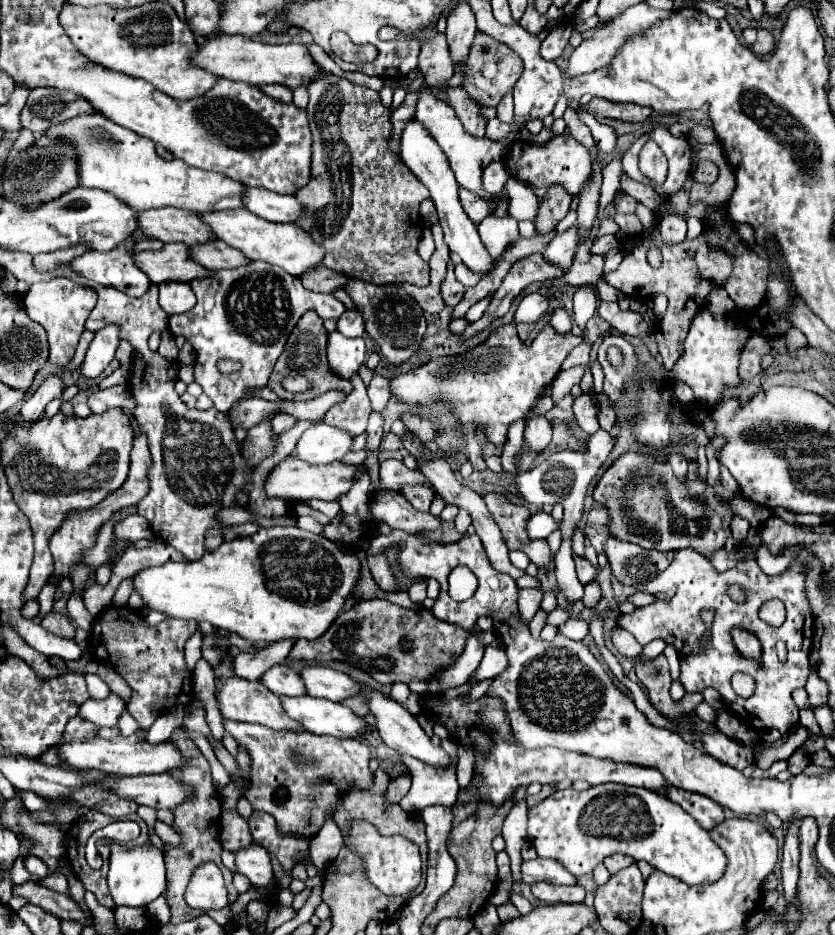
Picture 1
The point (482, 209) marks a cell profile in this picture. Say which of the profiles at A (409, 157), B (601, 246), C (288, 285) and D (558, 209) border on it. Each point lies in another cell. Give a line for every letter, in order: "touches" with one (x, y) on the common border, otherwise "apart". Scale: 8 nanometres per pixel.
A: touches (464, 208)
B: apart
C: apart
D: apart

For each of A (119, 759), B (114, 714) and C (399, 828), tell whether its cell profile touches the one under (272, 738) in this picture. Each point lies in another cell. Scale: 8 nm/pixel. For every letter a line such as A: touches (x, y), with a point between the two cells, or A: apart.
A: apart
B: apart
C: touches (351, 789)

